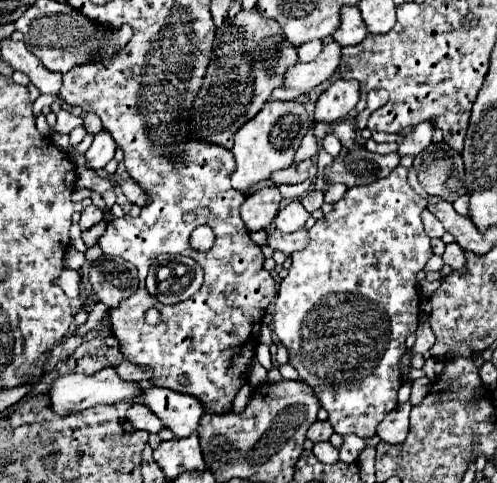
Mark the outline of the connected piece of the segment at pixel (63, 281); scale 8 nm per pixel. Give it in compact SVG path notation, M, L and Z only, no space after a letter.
M64 270L56 282L58 282L58 286L62 286L62 290L64 290L70 298L76 298L76 296L80 294L80 274L78 274L78 272L74 272L74 270Z

